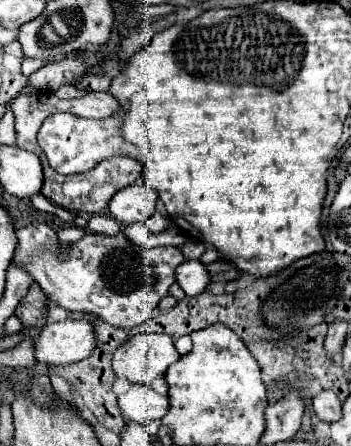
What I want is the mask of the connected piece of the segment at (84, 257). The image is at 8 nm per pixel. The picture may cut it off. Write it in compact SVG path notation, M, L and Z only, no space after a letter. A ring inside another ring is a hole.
M28 225L16 231L18 247L14 259L26 263L30 273L42 287L44 295L66 311L90 313L100 321L114 327L130 329L150 319L158 301L168 295L168 287L176 281L174 267L186 261L178 247L158 247L144 249L130 243L122 233L112 237L102 237L86 233L74 247L70 247L70 259L58 263L54 255L50 257L50 245L54 247L54 229L48 225Z

